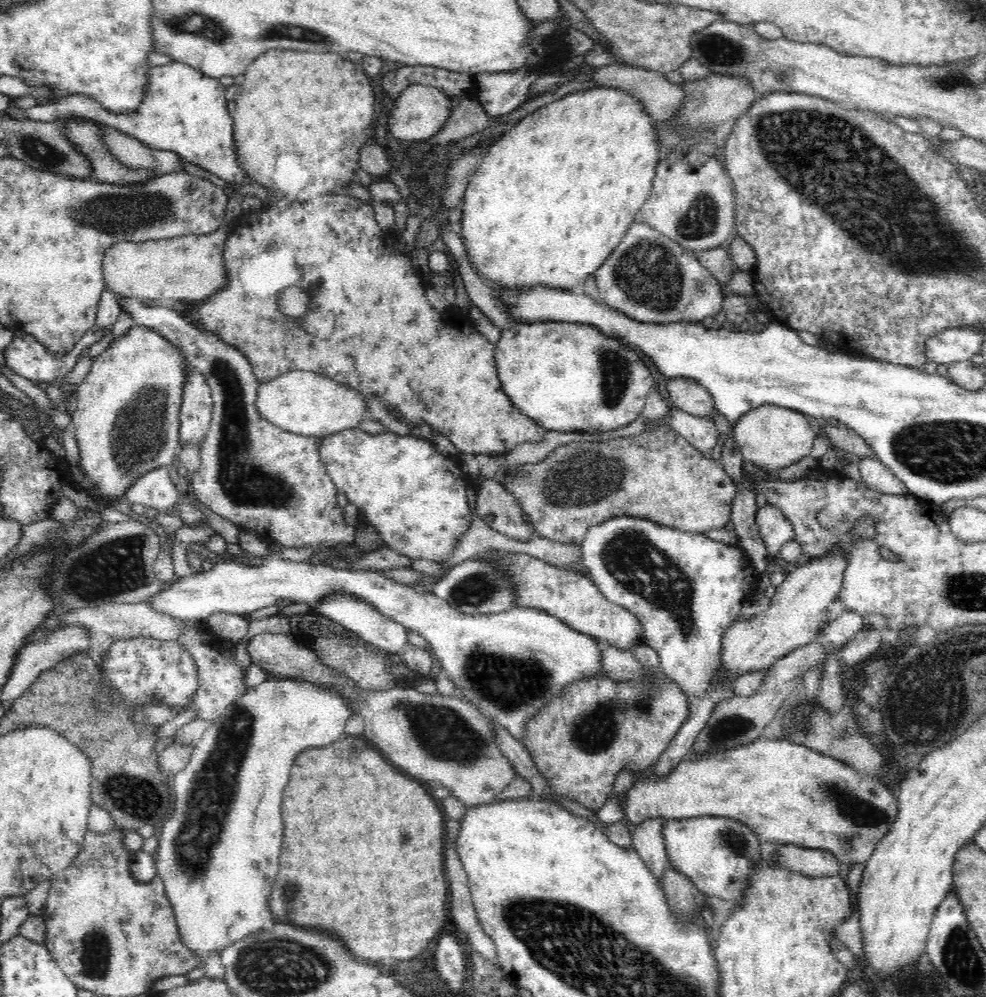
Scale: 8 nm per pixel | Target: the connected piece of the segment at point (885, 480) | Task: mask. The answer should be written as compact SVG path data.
M868 457L856 461L861 472L860 477L871 489L895 495L908 492L903 482L879 460Z

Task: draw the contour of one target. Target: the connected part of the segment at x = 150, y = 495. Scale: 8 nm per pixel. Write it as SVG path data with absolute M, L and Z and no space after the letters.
M158 467L139 476L124 493L125 500L164 512L171 512L179 502L176 484L169 480L170 467Z

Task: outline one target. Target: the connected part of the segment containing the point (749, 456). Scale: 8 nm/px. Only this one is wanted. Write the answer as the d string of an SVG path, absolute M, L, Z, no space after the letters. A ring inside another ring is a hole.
M775 405L750 409L736 421L732 432L732 438L738 443L743 461L750 461L770 471L796 464L804 456L811 454L814 440L817 437L804 414Z

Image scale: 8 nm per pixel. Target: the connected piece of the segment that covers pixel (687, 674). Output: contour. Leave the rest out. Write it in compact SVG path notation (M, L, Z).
M628 515L617 516L590 527L581 545L583 563L592 575L593 583L610 602L623 606L637 616L642 625L644 645L657 652L660 670L681 687L689 700L687 721L678 729L654 764L654 775L661 777L668 774L692 751L696 736L708 724L716 704L722 700L732 700L736 696L732 689L734 680L716 683L714 676L722 668L720 656L724 632L741 618L740 610L744 602L753 597L752 592L755 591L759 574L739 545L716 543L704 533L689 534L674 527L653 523L650 519Z

